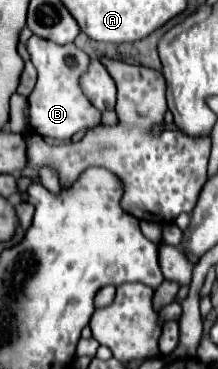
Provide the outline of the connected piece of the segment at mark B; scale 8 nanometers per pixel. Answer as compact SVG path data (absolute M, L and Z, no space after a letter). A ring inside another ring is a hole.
M30 36L26 42L30 60L38 72L38 80L28 100L28 122L34 132L44 138L54 140L70 140L78 130L100 124L100 112L90 104L90 100L82 94L78 86L80 74L88 66L88 54L84 54L74 44L58 46L40 36Z

